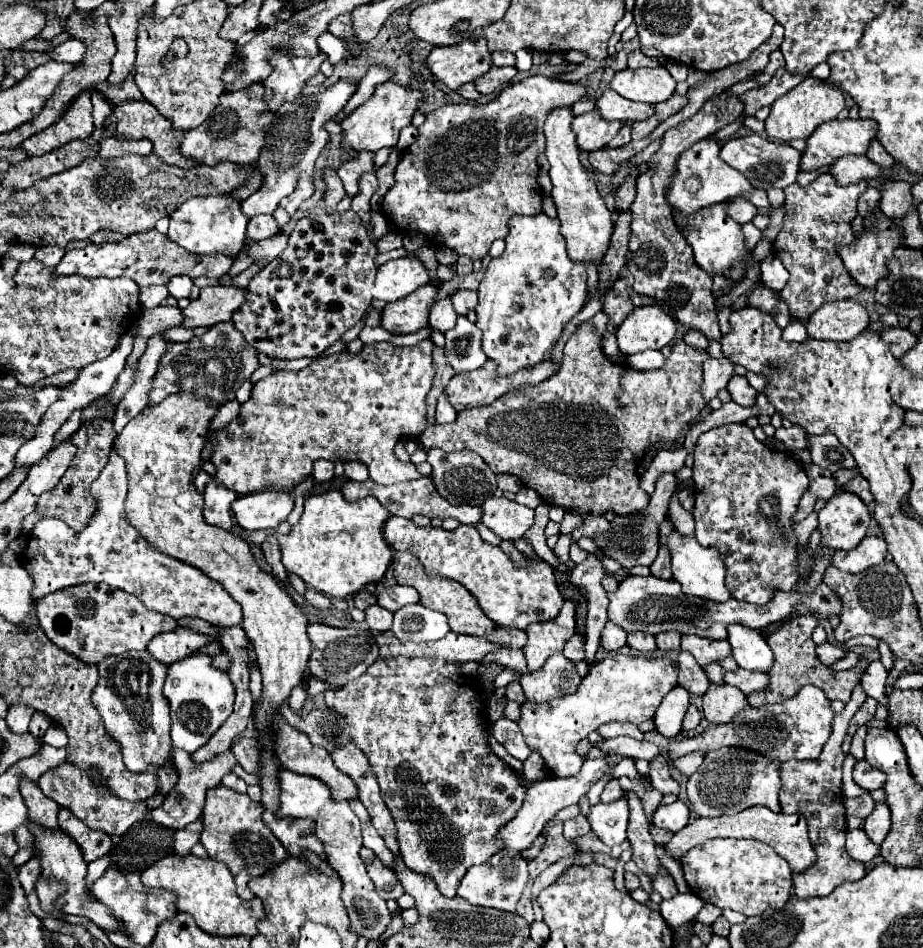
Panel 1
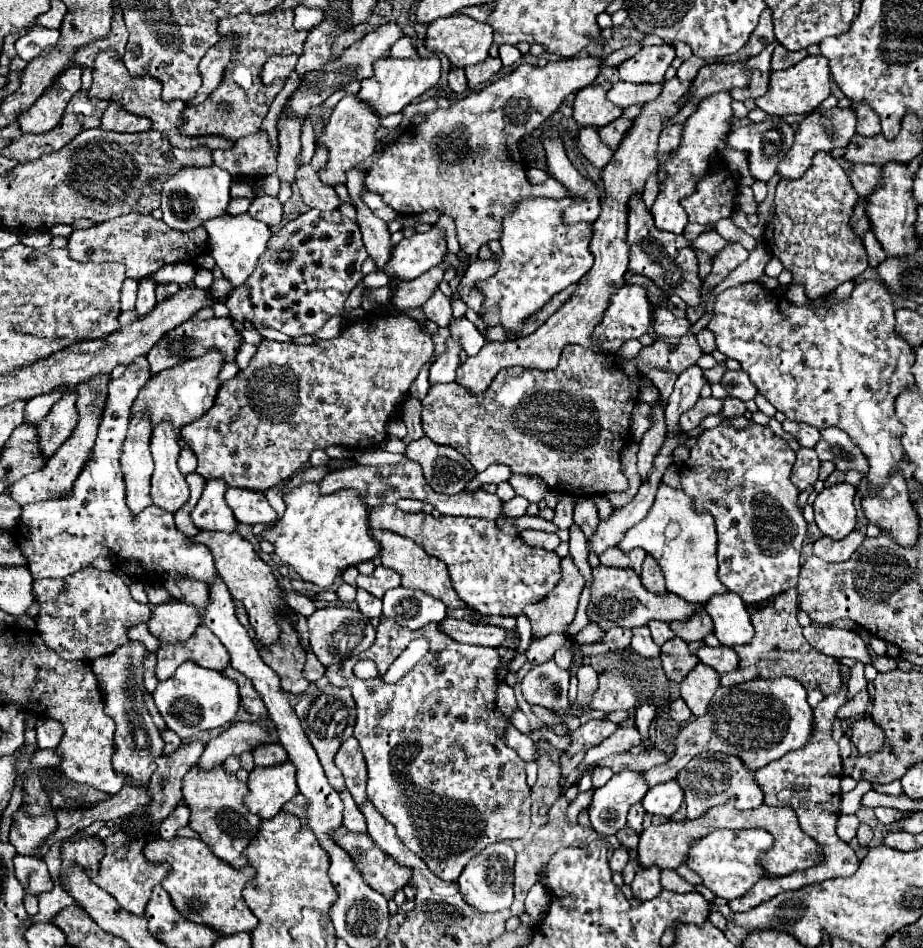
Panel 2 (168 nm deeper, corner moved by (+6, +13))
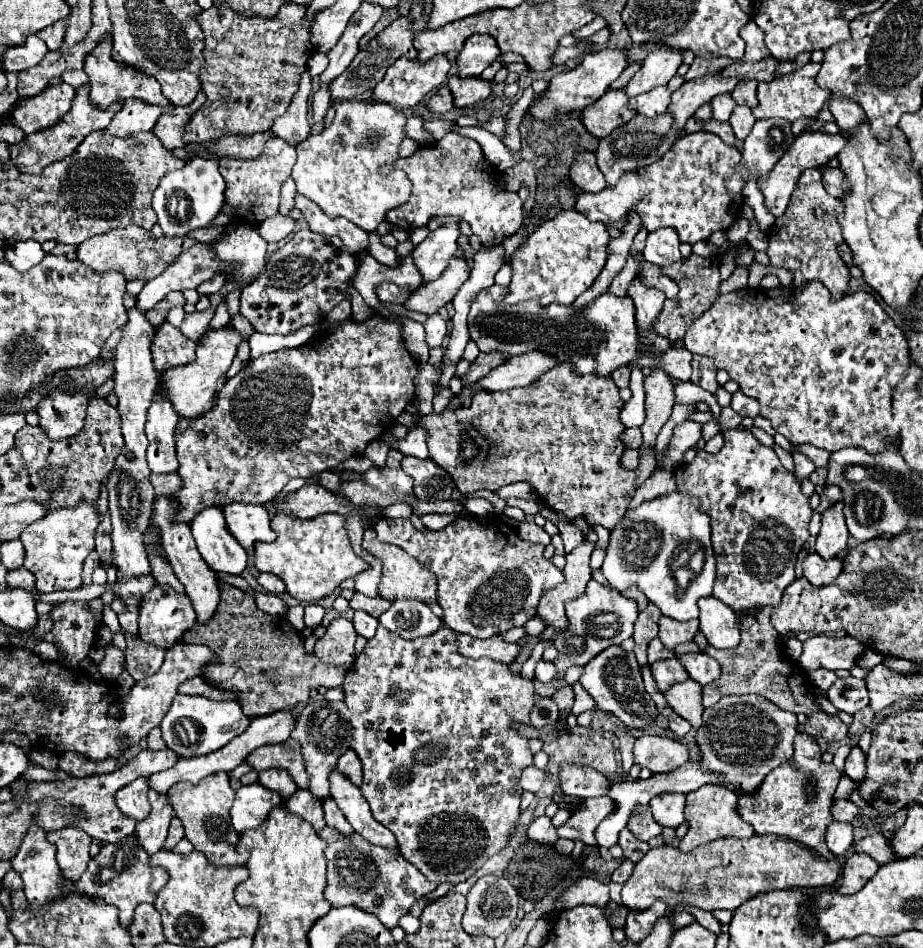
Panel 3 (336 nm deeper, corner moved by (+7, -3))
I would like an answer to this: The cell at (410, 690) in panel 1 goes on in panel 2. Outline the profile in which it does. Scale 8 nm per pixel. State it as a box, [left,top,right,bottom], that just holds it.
[326,616,530,882]

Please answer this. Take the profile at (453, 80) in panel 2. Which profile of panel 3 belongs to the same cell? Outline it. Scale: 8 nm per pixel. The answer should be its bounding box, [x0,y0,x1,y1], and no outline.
[427,86,453,114]

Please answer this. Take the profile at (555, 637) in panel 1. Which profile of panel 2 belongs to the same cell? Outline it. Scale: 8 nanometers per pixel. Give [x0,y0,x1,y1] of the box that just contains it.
[524,558,584,640]

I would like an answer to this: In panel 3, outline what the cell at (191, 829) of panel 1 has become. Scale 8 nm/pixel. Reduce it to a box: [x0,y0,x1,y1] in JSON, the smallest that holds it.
[165,818,183,850]

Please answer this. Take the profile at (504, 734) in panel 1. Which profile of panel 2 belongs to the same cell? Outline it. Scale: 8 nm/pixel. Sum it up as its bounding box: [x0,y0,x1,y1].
[504,722,534,760]

